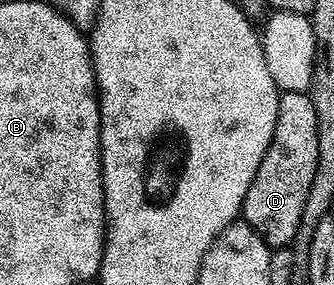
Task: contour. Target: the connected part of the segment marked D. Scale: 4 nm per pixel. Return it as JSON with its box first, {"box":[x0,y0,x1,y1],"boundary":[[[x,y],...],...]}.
{"box":[242,91,318,248],"boundary":[[[285,91],[278,101],[274,137],[270,137],[266,157],[262,157],[262,165],[258,165],[258,173],[254,173],[250,189],[246,189],[242,208],[243,222],[249,223],[269,248],[289,246],[294,233],[298,233],[298,221],[302,221],[302,209],[306,205],[310,185],[314,182],[314,169],[318,169],[318,117],[314,113],[314,101],[311,94],[303,91]]]}

